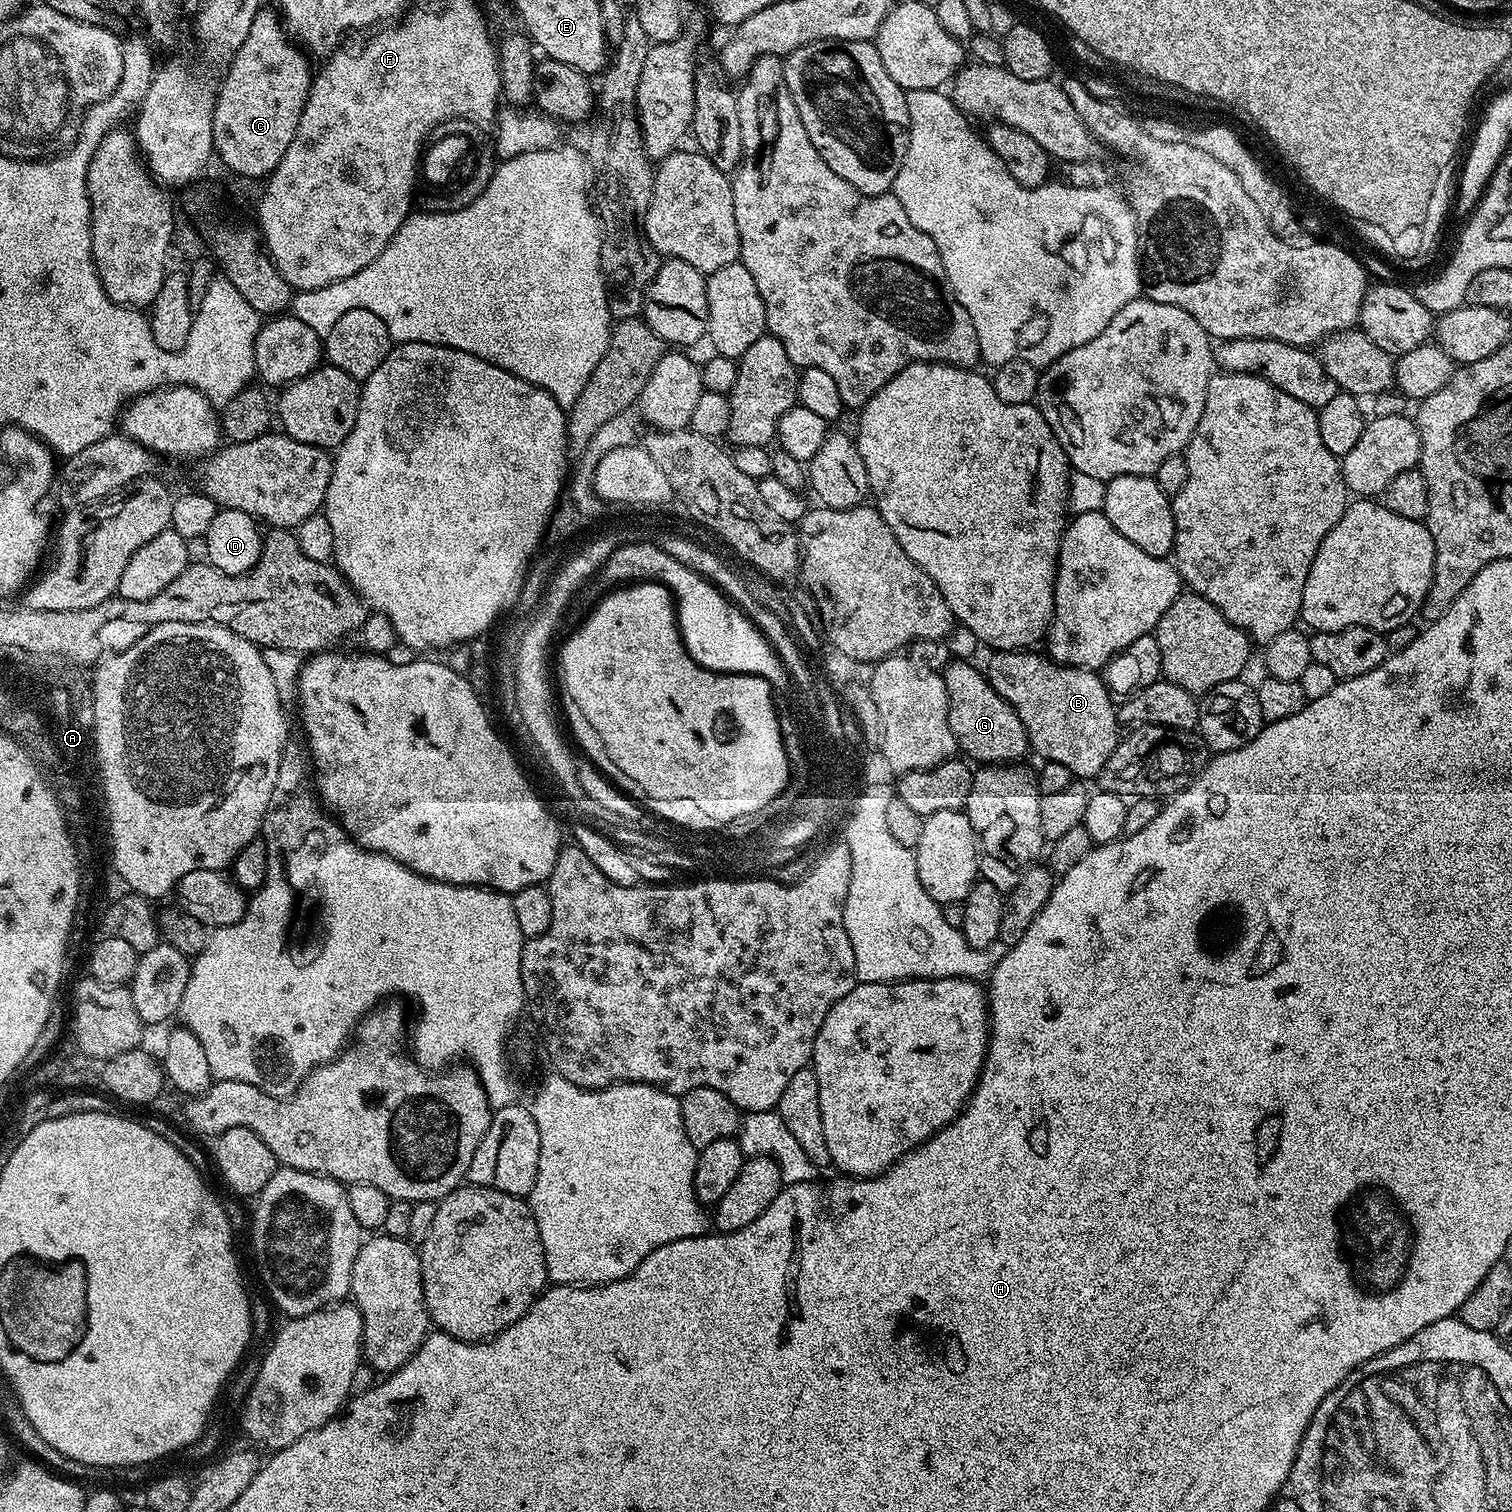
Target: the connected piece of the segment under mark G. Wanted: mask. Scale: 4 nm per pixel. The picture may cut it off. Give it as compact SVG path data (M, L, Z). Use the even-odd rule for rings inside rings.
M962 659L950 663L942 668L942 675L948 695L948 721L957 749L984 766L1023 761L1023 756L1029 755L1030 745L1018 714L989 684L987 675L975 668L975 663Z

